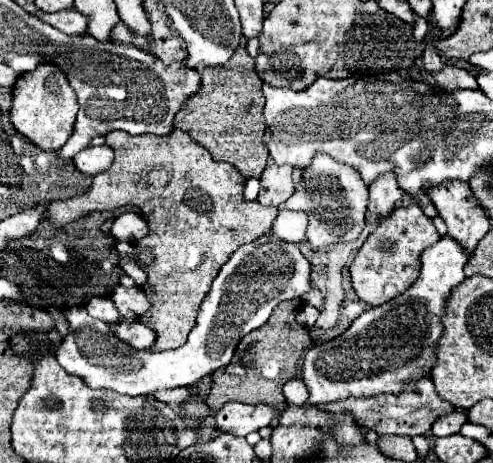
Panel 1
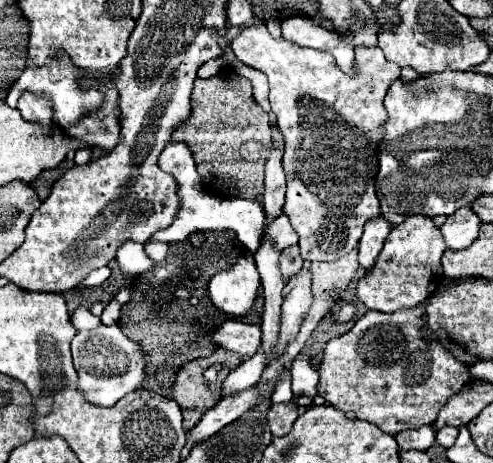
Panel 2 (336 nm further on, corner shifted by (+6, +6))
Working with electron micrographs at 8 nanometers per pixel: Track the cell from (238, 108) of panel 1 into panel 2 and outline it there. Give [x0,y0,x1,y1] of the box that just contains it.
[172,66,272,200]

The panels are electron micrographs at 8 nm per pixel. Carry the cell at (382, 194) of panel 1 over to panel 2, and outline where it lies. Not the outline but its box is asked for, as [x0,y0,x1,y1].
[358,216,390,272]

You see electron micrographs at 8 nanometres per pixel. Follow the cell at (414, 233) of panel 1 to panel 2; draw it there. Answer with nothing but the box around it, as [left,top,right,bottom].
[356,216,446,312]

